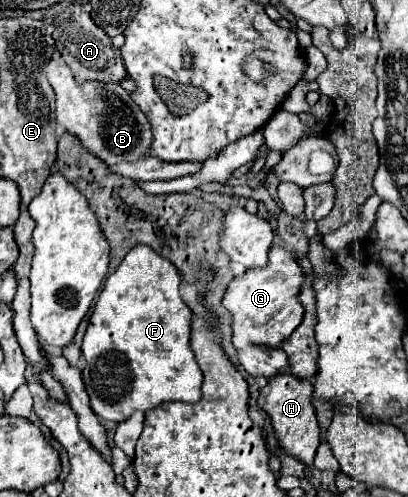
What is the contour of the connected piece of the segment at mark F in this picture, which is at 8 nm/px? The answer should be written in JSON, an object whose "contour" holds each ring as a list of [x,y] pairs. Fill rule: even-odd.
{"contour":[[[146,244],[132,246],[116,272],[108,276],[94,306],[82,344],[82,354],[86,360],[82,374],[90,396],[90,406],[102,420],[122,422],[134,410],[146,412],[160,402],[196,402],[200,398],[202,370],[198,368],[198,362],[190,348],[192,310],[180,298],[178,284],[180,276],[176,266],[172,266],[170,260],[156,254]]]}

